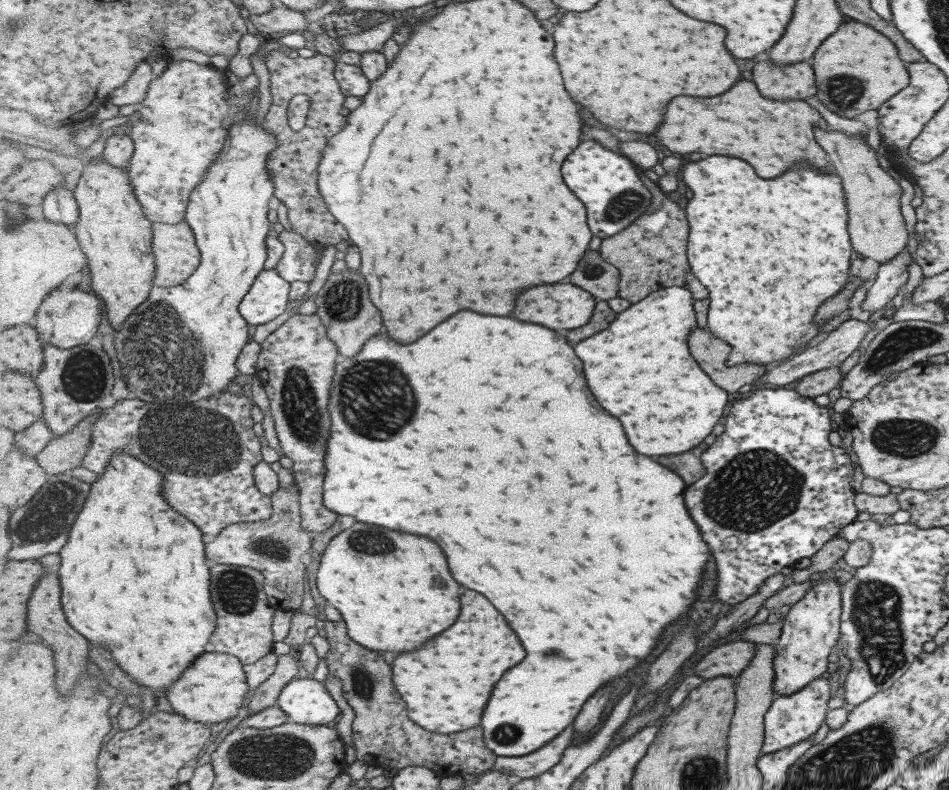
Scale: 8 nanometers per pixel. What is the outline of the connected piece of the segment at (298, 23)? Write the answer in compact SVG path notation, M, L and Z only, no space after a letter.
M280 3L275 5L273 10L260 15L251 15L248 19L253 31L272 37L280 32L301 33L305 31L309 22L301 11L295 11Z

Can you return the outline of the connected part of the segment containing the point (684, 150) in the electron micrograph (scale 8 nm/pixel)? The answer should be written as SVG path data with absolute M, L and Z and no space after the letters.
M743 80L737 82L731 92L725 92L723 96L715 98L701 98L701 96L675 96L675 100L669 104L667 116L663 126L655 132L659 144L669 148L671 152L679 154L691 154L691 152L705 152L705 154L719 154L719 156L735 156L747 160L751 166L755 166L755 172L763 178L775 178L785 168L797 162L811 162L821 172L831 172L831 166L825 162L825 152L819 148L819 144L813 140L813 126L825 126L823 118L817 114L815 108L807 106L801 100L771 100L763 98L755 90L755 82Z

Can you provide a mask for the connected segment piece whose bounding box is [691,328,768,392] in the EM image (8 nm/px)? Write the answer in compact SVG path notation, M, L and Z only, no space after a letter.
M697 328L691 336L691 352L699 360L699 366L727 392L737 392L745 385L753 385L763 376L768 366L753 363L736 364L729 367L727 362L733 347L715 338L711 332Z

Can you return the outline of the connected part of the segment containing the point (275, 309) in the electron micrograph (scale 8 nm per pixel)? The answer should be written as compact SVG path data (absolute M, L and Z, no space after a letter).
M277 270L261 271L251 287L250 294L242 300L242 315L253 326L275 320L287 310L291 287L292 283L281 278Z

